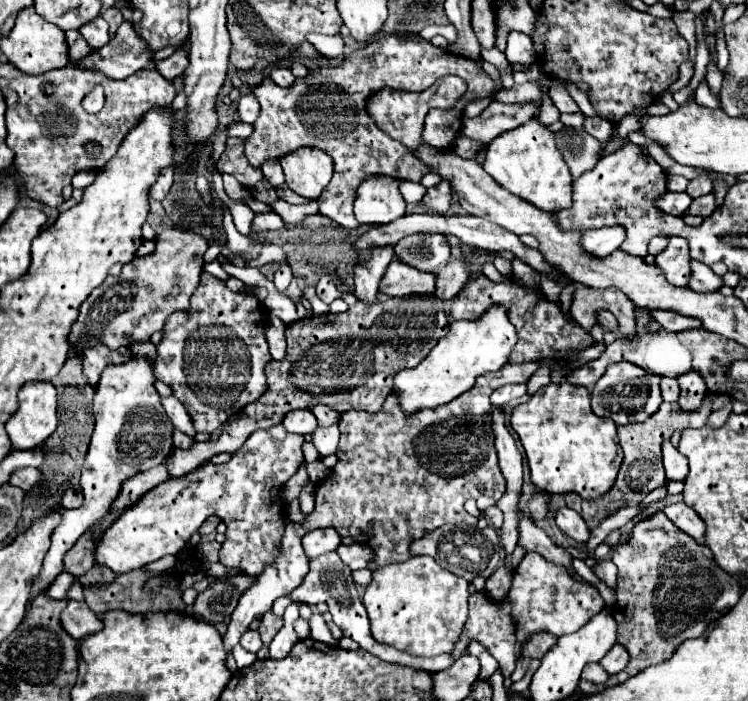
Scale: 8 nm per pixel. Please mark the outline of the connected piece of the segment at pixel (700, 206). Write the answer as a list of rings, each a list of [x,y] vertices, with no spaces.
[[[704,195],[704,197],[698,197],[692,201],[688,213],[690,215],[700,215],[700,217],[710,217],[712,211],[716,209],[716,203],[714,203],[714,195]]]

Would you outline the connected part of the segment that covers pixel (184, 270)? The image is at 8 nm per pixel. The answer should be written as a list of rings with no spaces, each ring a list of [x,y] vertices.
[[[166,229],[166,231],[158,233],[154,255],[136,257],[126,267],[122,267],[120,275],[116,275],[116,277],[110,275],[106,279],[106,283],[96,287],[88,295],[86,303],[82,303],[78,323],[74,323],[74,331],[70,333],[70,345],[72,345],[70,355],[82,357],[82,347],[86,347],[86,345],[92,347],[98,343],[102,343],[110,349],[126,347],[126,345],[136,343],[136,341],[148,341],[150,335],[154,335],[156,331],[162,331],[168,315],[172,315],[174,311],[184,311],[190,305],[190,295],[194,293],[194,287],[198,287],[206,249],[208,249],[208,239],[198,231]]]

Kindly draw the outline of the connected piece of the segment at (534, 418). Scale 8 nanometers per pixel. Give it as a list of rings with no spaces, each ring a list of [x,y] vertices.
[[[568,381],[550,383],[528,403],[514,407],[510,425],[526,449],[532,483],[538,489],[552,495],[574,491],[584,499],[596,499],[614,485],[622,463],[616,423],[594,415],[590,407],[590,391],[586,387],[576,387]]]

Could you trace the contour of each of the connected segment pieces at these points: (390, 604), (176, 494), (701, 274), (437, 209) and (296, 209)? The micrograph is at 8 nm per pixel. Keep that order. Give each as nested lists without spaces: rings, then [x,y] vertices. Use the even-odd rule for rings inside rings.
[[[410,557],[406,563],[378,567],[364,593],[372,637],[378,643],[410,651],[418,657],[450,653],[468,617],[470,583],[442,569],[430,557]]]
[[[284,425],[254,431],[228,463],[206,463],[190,475],[164,481],[150,489],[106,531],[102,543],[98,543],[96,563],[120,575],[158,561],[164,555],[176,555],[186,547],[188,537],[198,531],[202,521],[218,515],[228,525],[219,562],[226,567],[240,567],[256,577],[278,555],[278,539],[284,531],[284,507],[276,505],[276,501],[280,499],[282,485],[298,471],[300,463],[302,435],[288,433]]]
[[[690,259],[690,281],[688,281],[690,289],[692,289],[692,283],[696,283],[696,291],[702,291],[702,293],[716,291],[724,285],[722,277],[718,277],[708,265],[704,265],[698,259]]]
[[[448,181],[436,185],[436,187],[430,187],[426,197],[422,199],[422,203],[432,211],[432,213],[438,213],[438,215],[446,215],[448,207],[450,207],[450,199],[452,199],[452,187]]]
[[[276,201],[272,207],[274,207],[274,211],[276,211],[280,217],[284,217],[288,223],[298,223],[298,221],[302,221],[306,215],[319,212],[316,201],[302,203],[302,205],[288,205],[286,201]]]

